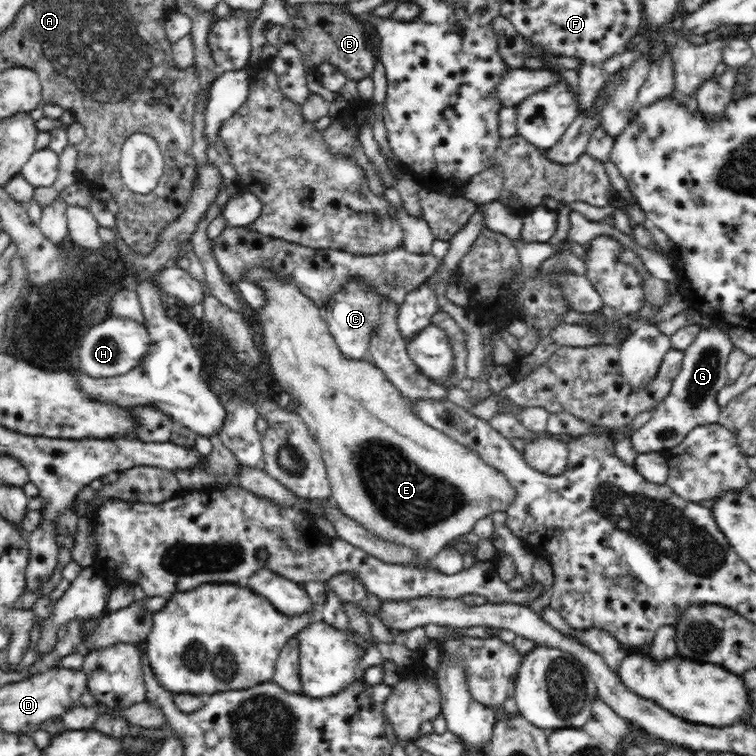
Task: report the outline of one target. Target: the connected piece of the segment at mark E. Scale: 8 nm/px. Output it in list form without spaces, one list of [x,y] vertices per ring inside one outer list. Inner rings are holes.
[[[263,266],[247,269],[243,275],[268,301],[260,310],[254,310],[254,314],[258,314],[254,320],[260,328],[268,368],[274,380],[288,392],[296,404],[296,414],[320,445],[332,491],[330,499],[345,516],[372,535],[414,549],[418,559],[429,561],[450,540],[472,532],[481,518],[509,510],[518,490],[506,475],[486,463],[474,448],[458,443],[422,420],[414,411],[412,401],[389,381],[372,359],[350,360],[346,357],[330,332],[324,313],[299,286],[282,280],[278,273]]]

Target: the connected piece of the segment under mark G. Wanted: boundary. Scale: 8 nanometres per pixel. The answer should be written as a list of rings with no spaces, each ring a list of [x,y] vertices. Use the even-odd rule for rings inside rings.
[[[725,327],[700,329],[694,342],[684,351],[682,369],[674,379],[670,394],[652,408],[652,418],[629,436],[639,453],[667,452],[678,446],[693,428],[717,422],[721,408],[716,403],[716,394],[726,385],[728,356],[735,348],[728,333]]]

